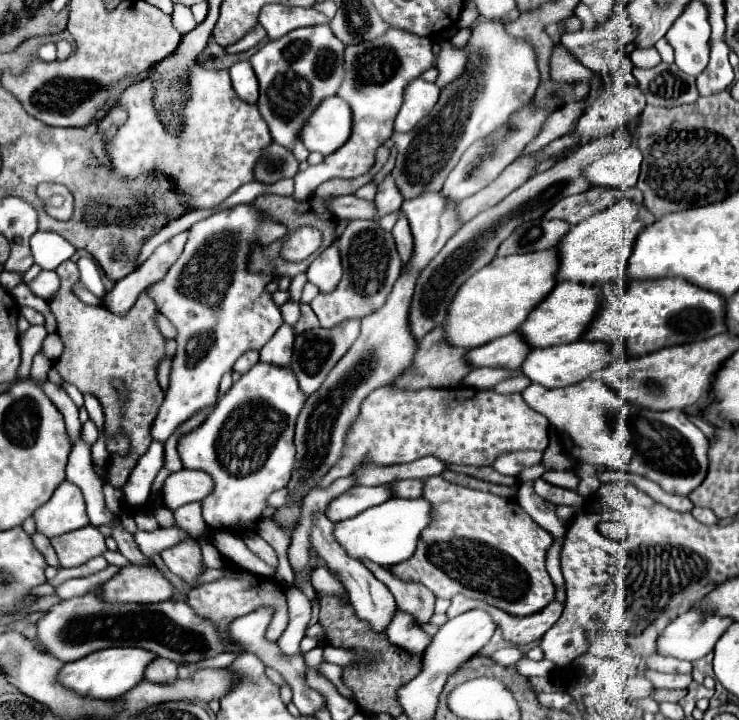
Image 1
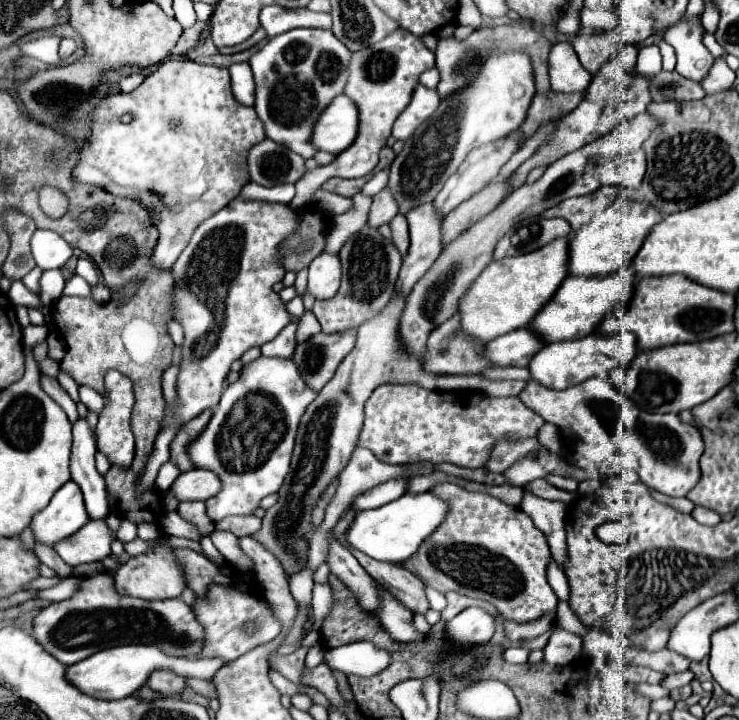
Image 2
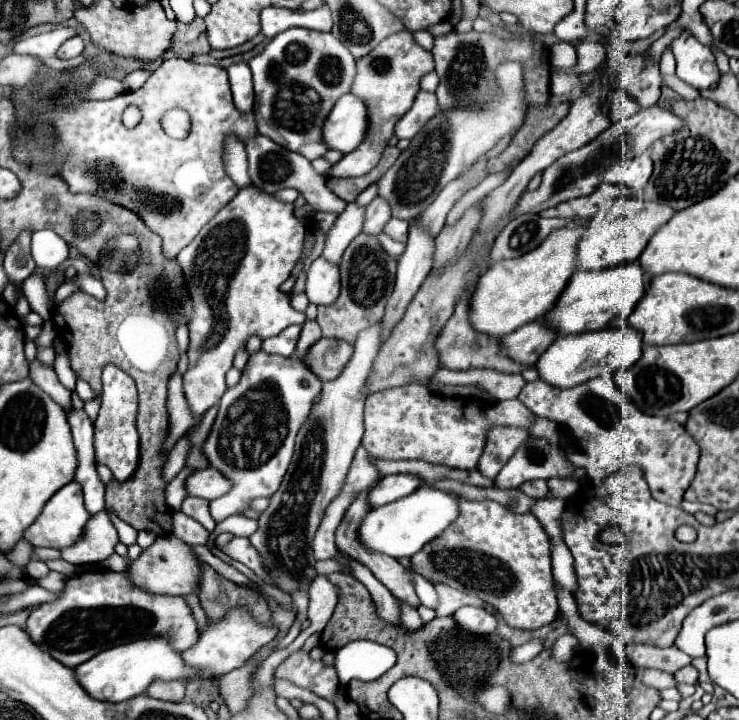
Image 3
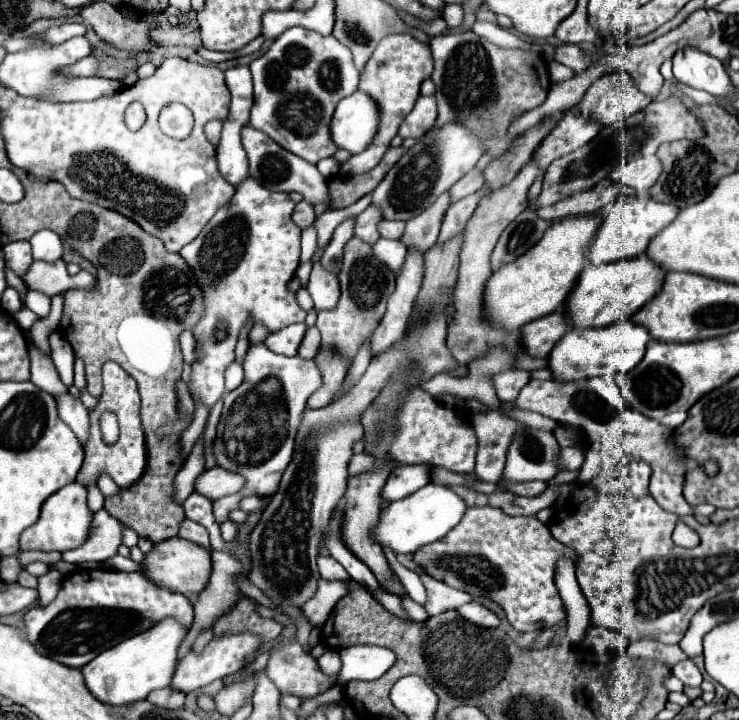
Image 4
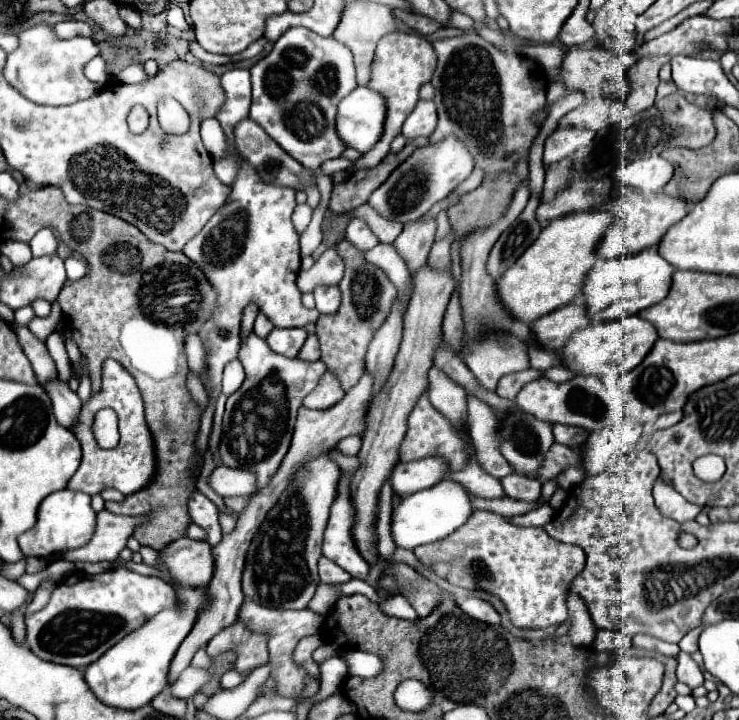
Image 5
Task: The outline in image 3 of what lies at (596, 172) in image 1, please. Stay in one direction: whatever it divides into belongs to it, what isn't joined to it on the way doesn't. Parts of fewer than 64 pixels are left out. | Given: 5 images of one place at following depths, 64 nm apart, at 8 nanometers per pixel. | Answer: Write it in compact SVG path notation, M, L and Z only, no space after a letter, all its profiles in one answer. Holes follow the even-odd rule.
M640 154L634 156L630 160L612 164L606 172L604 172L604 182L612 182L612 184L622 184L628 186L632 190L642 190L648 182L648 178L652 176L654 170L654 162L648 154Z

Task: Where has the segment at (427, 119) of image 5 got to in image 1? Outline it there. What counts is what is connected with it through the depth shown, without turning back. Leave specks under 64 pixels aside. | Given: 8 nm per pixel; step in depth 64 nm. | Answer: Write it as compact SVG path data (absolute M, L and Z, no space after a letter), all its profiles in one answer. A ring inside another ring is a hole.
M416 78L408 84L404 104L396 116L394 132L410 132L432 108L436 106L440 96L440 88L436 84L424 82L422 78Z

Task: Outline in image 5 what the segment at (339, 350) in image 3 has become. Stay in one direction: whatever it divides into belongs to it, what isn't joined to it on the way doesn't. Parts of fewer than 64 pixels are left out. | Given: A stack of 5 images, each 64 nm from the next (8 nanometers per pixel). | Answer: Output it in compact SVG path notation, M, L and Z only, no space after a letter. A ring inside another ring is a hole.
M328 370L328 372L320 378L318 386L304 398L302 404L304 404L306 408L312 408L312 410L328 410L328 408L332 408L334 404L338 404L338 402L342 400L340 392L344 392L344 390L340 388L336 376Z

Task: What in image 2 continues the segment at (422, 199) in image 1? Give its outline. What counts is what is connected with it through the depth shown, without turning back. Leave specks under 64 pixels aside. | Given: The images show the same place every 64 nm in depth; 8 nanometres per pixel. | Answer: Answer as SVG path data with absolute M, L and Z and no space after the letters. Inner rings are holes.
M422 204L406 216L410 224L410 248L402 258L402 268L396 282L396 292L408 296L414 284L428 272L442 252L442 222L432 204Z

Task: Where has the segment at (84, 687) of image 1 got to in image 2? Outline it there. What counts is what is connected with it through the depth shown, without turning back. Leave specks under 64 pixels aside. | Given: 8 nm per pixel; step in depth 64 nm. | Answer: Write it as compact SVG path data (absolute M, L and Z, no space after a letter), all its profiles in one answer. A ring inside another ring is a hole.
M130 644L130 646L116 646L108 648L104 652L96 652L96 656L90 656L88 660L82 660L80 664L72 664L72 668L66 670L66 676L80 692L100 698L100 700L122 700L132 696L136 690L140 690L152 672L156 670L170 670L176 676L182 678L202 678L210 680L216 670L222 666L222 660L188 660L188 658L174 658L164 654L154 644Z

